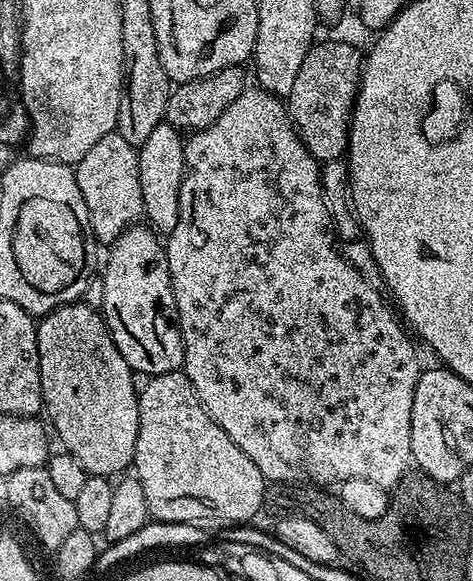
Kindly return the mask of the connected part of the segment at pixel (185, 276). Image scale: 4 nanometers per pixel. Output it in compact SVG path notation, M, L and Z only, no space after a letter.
M260 86L246 87L245 92L239 94L239 98L235 98L235 102L231 102L231 106L227 106L227 110L223 110L223 114L219 114L219 118L215 118L215 122L211 122L211 126L198 128L190 136L193 137L188 137L185 140L185 177L179 190L179 222L175 222L175 230L167 238L165 253L167 254L167 266L169 267L169 277L173 287L173 297L177 307L177 323L181 329L181 340L185 343L183 371L191 382L195 394L200 398L201 404L207 410L207 414L225 431L227 438L231 438L231 442L235 442L235 446L239 446L239 450L243 450L243 454L247 454L247 458L251 458L251 462L255 462L255 466L259 466L259 470L265 476L266 481L280 482L285 486L339 486L344 480L367 478L367 482L375 482L375 486L380 488L386 490L396 488L398 482L404 478L406 472L410 471L413 464L413 451L411 450L411 402L415 398L415 386L417 385L417 379L421 377L423 364L417 361L417 352L413 349L412 342L409 341L410 333L406 331L398 317L398 321L393 317L394 309L392 307L389 309L385 305L386 297L384 295L381 297L377 293L378 289L374 285L368 284L363 278L363 274L359 274L359 270L355 270L355 266L348 264L345 257L341 255L339 240L333 237L335 221L329 217L329 211L321 193L321 169L319 162L307 150L307 146L301 141L296 128L293 127L293 119L289 117L286 101L280 96L263 90Z

